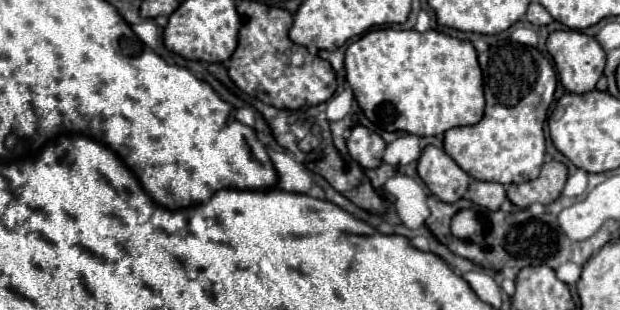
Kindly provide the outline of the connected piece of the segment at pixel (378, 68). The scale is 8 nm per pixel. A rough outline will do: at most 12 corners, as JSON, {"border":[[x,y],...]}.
{"border":[[376,29],[346,49],[364,115],[418,137],[484,115],[476,49]]}

